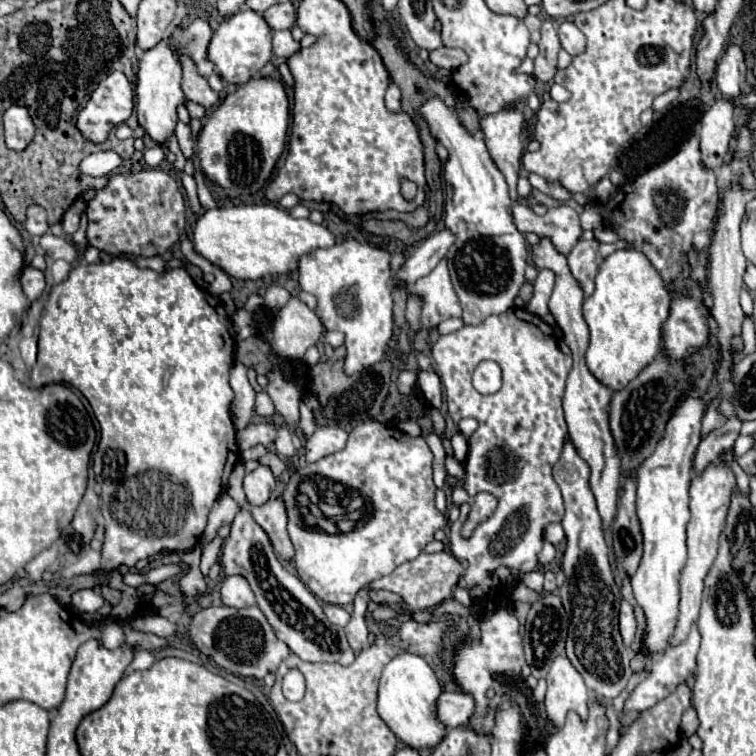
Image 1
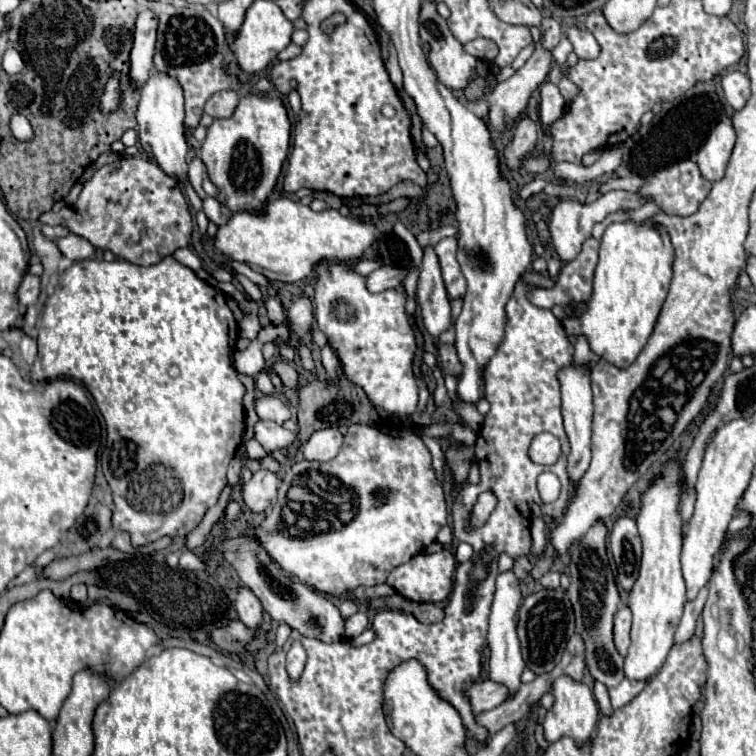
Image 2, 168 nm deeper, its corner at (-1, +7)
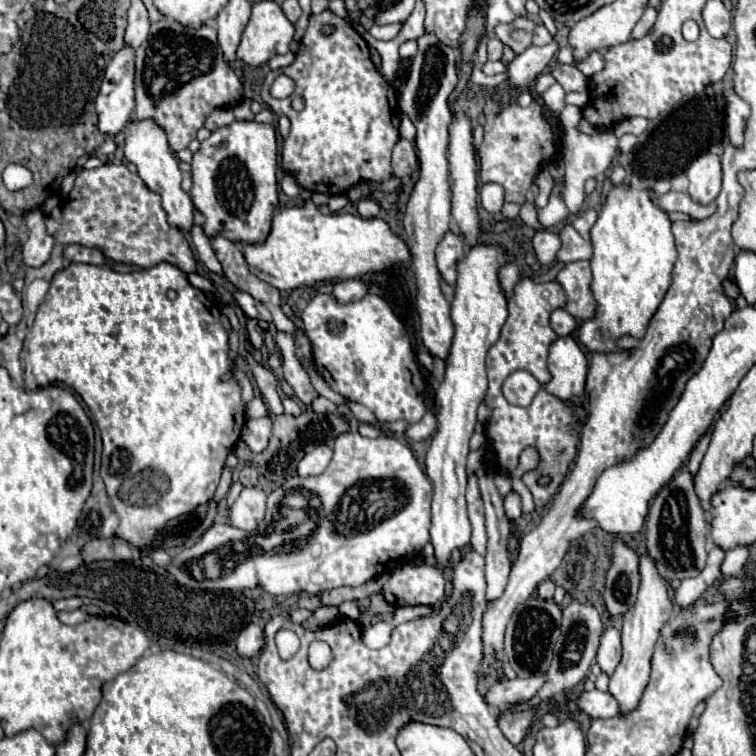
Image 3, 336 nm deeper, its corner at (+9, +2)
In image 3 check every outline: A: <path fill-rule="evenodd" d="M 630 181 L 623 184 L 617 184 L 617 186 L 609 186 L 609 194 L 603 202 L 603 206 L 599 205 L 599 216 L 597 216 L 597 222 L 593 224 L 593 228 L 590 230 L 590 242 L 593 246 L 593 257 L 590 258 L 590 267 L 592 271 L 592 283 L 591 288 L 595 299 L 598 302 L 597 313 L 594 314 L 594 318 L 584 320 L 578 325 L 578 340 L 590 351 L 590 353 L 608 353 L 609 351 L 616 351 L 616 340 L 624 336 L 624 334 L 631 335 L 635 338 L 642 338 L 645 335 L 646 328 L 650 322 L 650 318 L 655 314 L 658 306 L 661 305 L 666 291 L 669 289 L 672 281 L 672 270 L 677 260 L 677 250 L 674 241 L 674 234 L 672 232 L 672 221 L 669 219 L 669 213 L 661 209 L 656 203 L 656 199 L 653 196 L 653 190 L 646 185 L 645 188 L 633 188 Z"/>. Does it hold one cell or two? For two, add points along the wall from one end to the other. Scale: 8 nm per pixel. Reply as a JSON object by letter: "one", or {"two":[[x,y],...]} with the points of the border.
{"A":"one"}

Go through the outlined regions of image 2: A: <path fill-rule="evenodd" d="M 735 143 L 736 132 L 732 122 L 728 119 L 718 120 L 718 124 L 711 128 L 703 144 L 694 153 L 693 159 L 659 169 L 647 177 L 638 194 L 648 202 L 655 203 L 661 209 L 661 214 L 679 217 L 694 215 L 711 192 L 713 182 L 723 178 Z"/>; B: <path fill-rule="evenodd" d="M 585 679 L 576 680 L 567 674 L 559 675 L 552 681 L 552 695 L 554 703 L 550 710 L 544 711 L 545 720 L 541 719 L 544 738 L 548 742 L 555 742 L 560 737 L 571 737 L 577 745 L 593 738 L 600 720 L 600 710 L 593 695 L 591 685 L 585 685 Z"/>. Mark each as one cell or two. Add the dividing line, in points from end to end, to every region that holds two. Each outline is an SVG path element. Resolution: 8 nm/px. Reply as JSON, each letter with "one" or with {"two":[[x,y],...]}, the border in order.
{"A":{"two":[[693,159],[699,171],[712,182]]},"B":"one"}

